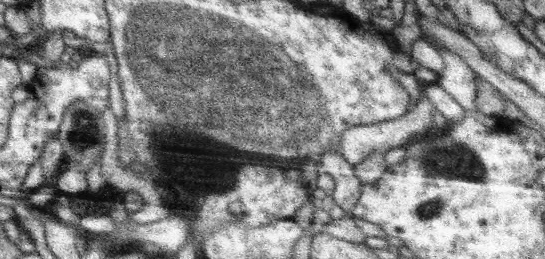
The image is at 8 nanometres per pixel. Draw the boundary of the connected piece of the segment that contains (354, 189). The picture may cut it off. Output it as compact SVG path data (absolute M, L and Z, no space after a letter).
M328 150L320 155L321 170L335 180L333 201L346 212L352 212L361 197L362 182L355 176L354 166L345 160L341 152Z

